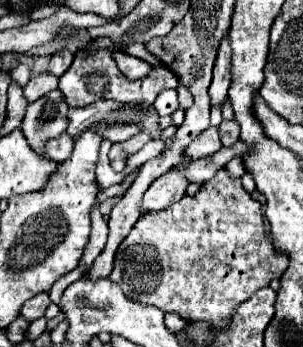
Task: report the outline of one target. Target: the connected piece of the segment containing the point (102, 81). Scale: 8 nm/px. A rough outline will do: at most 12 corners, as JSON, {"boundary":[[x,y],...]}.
{"boundary":[[77,50],[59,90],[73,108],[101,98],[153,104],[177,76],[153,68],[131,82],[113,54]]}

